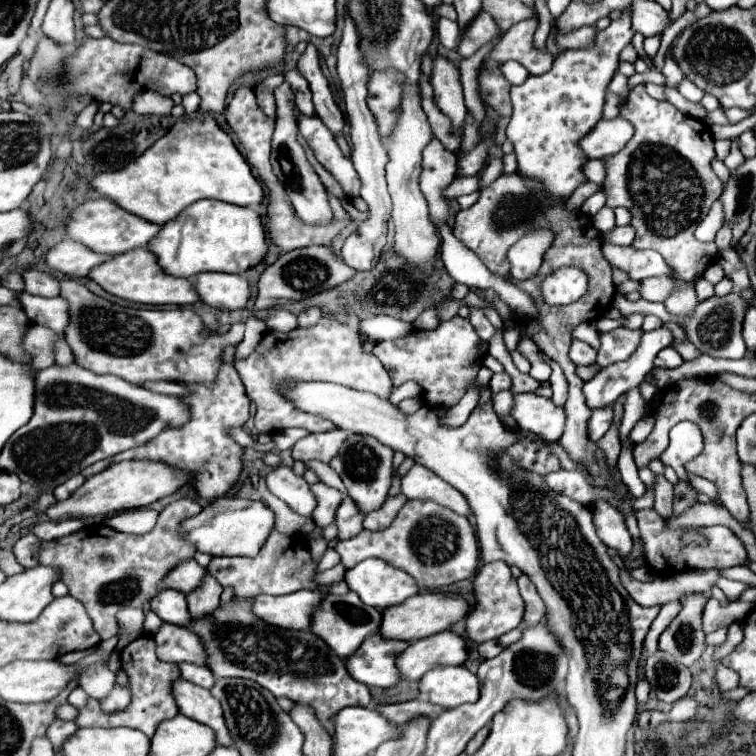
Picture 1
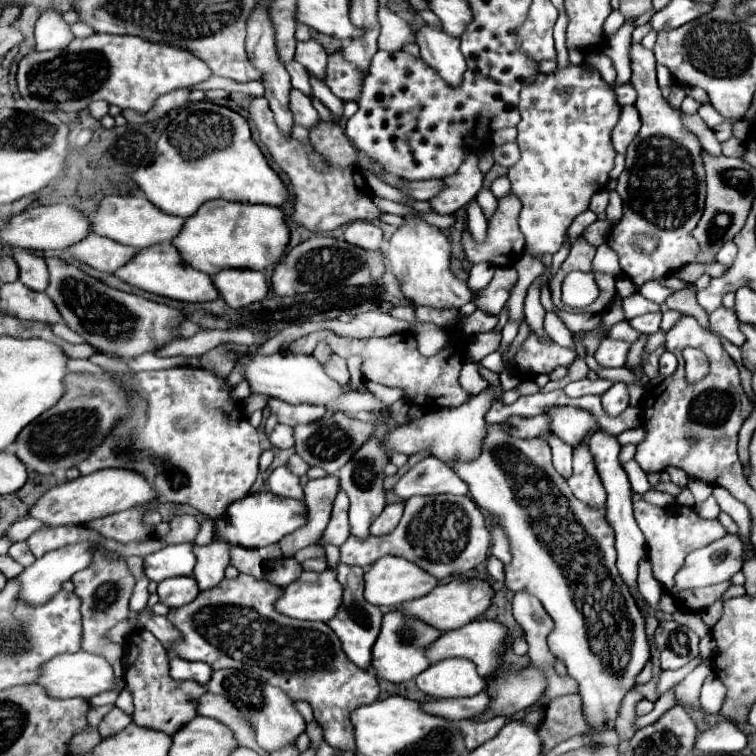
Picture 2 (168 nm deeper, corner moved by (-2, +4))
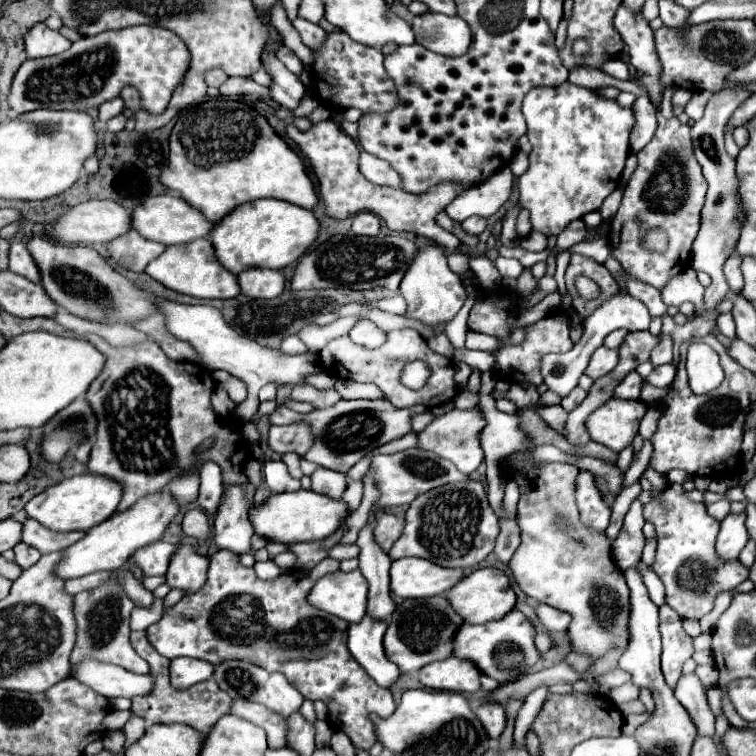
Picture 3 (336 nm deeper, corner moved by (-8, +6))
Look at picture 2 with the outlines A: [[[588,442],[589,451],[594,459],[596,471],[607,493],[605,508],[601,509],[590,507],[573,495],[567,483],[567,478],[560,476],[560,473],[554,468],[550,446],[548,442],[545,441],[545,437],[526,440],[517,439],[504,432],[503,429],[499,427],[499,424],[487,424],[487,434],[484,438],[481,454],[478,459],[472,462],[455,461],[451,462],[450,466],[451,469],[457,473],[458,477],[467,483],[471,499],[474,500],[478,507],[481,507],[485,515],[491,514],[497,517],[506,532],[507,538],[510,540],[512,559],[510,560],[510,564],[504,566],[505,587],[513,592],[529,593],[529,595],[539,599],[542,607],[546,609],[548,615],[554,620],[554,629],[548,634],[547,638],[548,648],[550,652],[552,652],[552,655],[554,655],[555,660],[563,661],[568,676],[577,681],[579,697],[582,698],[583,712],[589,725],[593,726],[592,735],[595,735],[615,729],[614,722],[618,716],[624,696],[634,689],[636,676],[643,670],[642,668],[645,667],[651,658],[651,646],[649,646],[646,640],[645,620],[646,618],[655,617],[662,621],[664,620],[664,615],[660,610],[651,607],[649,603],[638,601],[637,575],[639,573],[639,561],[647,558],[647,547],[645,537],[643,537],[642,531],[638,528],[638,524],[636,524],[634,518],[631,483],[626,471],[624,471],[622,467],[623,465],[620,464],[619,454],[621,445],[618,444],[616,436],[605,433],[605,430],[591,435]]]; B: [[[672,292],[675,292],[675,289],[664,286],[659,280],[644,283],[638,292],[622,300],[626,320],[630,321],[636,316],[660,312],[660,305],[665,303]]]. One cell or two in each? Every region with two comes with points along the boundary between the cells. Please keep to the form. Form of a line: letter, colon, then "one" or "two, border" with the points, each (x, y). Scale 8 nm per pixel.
A: two, border (605, 508), (605, 520), (614, 533), (617, 571), (645, 619)
B: two, border (637, 292), (648, 298), (659, 305)

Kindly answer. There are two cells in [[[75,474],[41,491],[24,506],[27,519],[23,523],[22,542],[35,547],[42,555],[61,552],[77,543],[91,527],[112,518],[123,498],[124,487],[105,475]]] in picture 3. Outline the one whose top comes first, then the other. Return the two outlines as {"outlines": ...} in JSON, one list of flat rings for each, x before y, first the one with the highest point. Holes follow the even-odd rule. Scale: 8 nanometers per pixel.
{"outlines":[[[89,471,75,474,63,479,41,491,24,506,27,517,36,519,51,531,67,533,69,531,88,532,91,527,99,525,112,518,123,498,124,487,119,481,105,475,89,473]],[[27,518,23,523,22,542,35,547,42,555,61,552,65,547,77,543,86,535,84,531,67,533,51,531,36,519]]]}

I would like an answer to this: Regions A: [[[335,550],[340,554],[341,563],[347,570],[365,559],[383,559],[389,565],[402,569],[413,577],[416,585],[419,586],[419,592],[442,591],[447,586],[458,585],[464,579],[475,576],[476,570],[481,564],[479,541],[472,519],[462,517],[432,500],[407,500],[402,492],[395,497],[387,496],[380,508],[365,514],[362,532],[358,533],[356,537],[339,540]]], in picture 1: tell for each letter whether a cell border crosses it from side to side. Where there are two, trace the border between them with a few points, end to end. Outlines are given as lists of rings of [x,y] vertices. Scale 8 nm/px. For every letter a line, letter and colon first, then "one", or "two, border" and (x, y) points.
A: two, border (406, 499), (390, 524), (379, 530), (364, 529)

